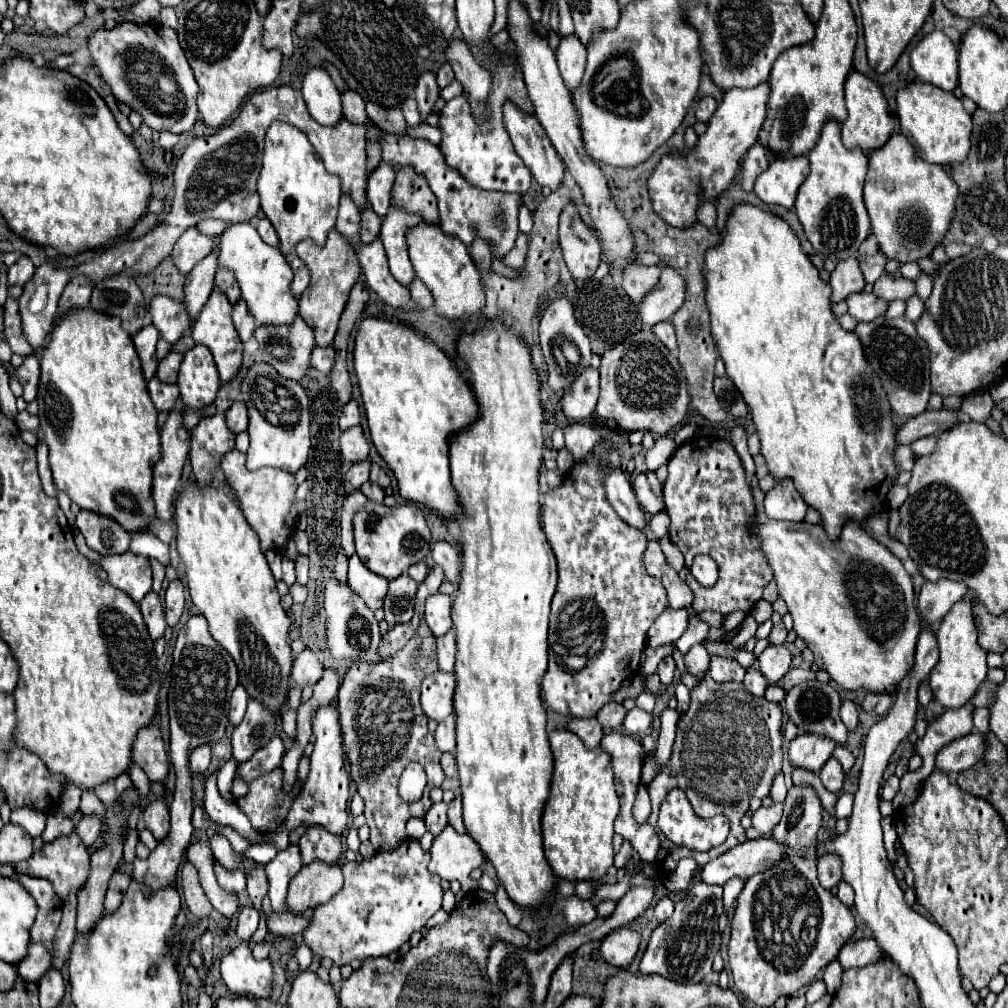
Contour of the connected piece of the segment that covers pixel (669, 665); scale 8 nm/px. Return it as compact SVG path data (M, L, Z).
M668 655L668 657L662 659L662 663L658 665L660 681L662 681L664 685L670 685L670 683L672 683L672 677L674 677L674 671L676 671L676 663L674 663L672 655Z

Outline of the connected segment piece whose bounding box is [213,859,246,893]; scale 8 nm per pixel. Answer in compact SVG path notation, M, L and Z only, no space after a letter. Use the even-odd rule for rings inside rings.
M215 859L213 865L216 879L218 879L218 883L220 883L222 889L232 891L232 893L242 893L246 889L246 873L244 871L240 871L240 869L228 871L228 869L224 869Z

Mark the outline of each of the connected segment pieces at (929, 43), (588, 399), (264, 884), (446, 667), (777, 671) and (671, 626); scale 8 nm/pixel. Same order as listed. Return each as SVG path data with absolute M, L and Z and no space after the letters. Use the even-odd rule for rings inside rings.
M932 31L918 41L910 53L910 63L920 81L944 91L952 91L958 85L958 51L942 31Z
M588 367L574 385L564 391L562 411L570 421L586 421L590 419L598 399L598 371Z
M258 863L258 865L248 873L248 895L250 895L252 904L259 913L263 913L262 902L264 897L267 896L268 889L268 879L266 879L266 875L264 875L262 865Z
M452 629L446 635L436 639L440 671L454 671L454 661L456 661L456 643L454 641L456 641L456 635Z
M768 645L758 655L758 667L772 685L786 675L786 671L790 669L790 661L792 661L792 653L786 645Z
M666 607L648 631L648 645L656 649L660 645L678 641L680 635L688 629L688 617L690 615L686 609Z

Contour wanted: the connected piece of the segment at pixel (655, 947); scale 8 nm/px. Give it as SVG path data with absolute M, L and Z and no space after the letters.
M696 881L688 893L676 903L672 917L660 923L640 961L640 973L658 973L680 983L700 983L710 971L714 955L720 951L718 919L722 915L722 887Z

